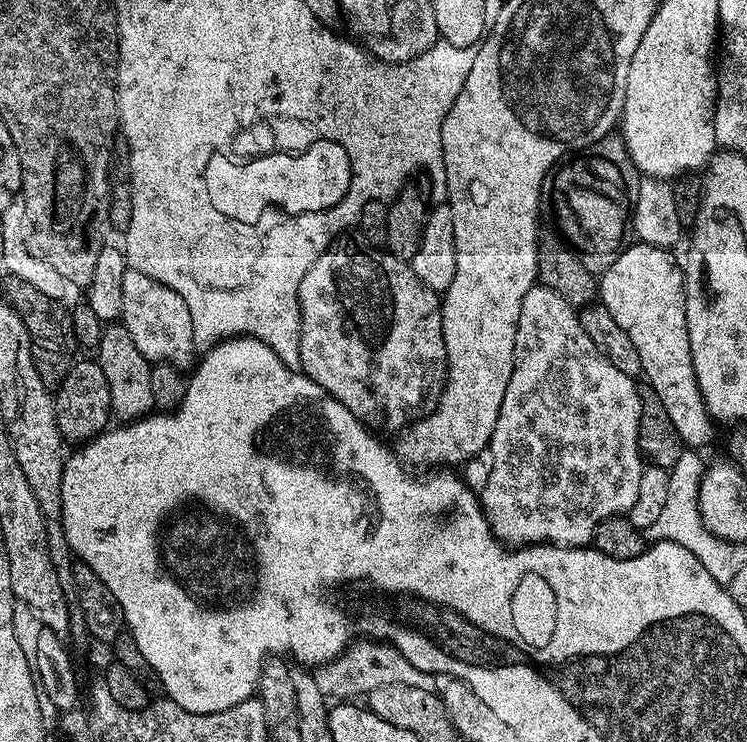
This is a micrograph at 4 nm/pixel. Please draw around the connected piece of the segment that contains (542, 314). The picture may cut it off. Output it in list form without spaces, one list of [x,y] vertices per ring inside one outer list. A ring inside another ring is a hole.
[[[537,286],[529,290],[526,298],[522,300],[522,314],[518,314],[518,326],[516,327],[516,337],[514,338],[514,370],[510,374],[510,386],[506,386],[506,398],[502,398],[502,410],[498,414],[498,422],[494,426],[494,434],[492,435],[492,443],[490,451],[494,458],[494,470],[490,474],[490,482],[486,482],[486,486],[479,493],[480,503],[483,507],[484,514],[488,518],[489,524],[493,525],[495,531],[502,537],[503,543],[508,546],[527,546],[529,544],[556,544],[559,548],[582,548],[593,543],[596,535],[596,527],[606,518],[611,516],[623,516],[628,513],[630,506],[634,506],[634,498],[638,498],[638,482],[640,481],[640,473],[642,471],[642,457],[640,455],[640,447],[638,446],[638,422],[640,421],[640,389],[637,381],[631,376],[622,374],[622,370],[618,370],[618,366],[614,366],[601,352],[600,347],[590,338],[590,334],[586,334],[586,330],[582,326],[577,309],[566,302],[566,298],[562,298],[562,294],[558,294],[554,290]]]

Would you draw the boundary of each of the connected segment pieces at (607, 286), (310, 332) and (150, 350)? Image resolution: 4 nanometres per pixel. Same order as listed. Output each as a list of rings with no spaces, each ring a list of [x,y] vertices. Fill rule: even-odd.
[[[639,242],[629,244],[599,277],[598,300],[606,310],[610,310],[610,314],[614,314],[614,322],[618,322],[618,326],[622,326],[626,334],[630,334],[630,342],[634,342],[634,350],[638,350],[638,358],[642,358],[643,379],[656,391],[658,398],[662,398],[662,406],[666,406],[666,414],[670,414],[674,430],[678,430],[678,434],[689,449],[700,450],[703,449],[703,444],[708,444],[712,440],[714,421],[704,405],[690,354],[690,334],[686,330],[684,269],[678,260],[676,264],[672,255],[667,248]]]
[[[337,239],[322,253],[318,262],[314,262],[310,270],[306,270],[306,278],[302,278],[296,295],[300,299],[300,368],[304,375],[310,377],[318,386],[322,386],[322,390],[326,390],[334,399],[342,402],[342,406],[346,406],[350,414],[358,417],[361,424],[377,433],[396,434],[407,428],[409,424],[423,420],[439,404],[444,386],[448,382],[448,359],[446,358],[446,342],[442,338],[442,314],[440,313],[442,296],[441,293],[430,290],[430,286],[426,286],[422,278],[414,274],[409,261],[399,260],[383,247],[369,246],[353,240]]]
[[[129,268],[122,278],[120,320],[130,338],[134,338],[134,346],[138,346],[141,354],[152,364],[166,363],[188,370],[197,363],[198,350],[194,346],[190,310],[186,310],[182,294],[174,294],[170,286],[162,286],[162,282],[154,282],[154,278]]]

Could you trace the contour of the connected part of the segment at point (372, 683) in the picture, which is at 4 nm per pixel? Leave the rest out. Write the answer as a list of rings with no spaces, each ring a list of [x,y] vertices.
[[[371,638],[353,643],[345,649],[343,655],[317,667],[314,675],[318,682],[318,690],[322,690],[326,698],[336,702],[352,702],[357,698],[367,697],[370,690],[383,684],[413,686],[431,692],[436,692],[438,688],[438,680],[433,673],[418,670],[397,648]]]

